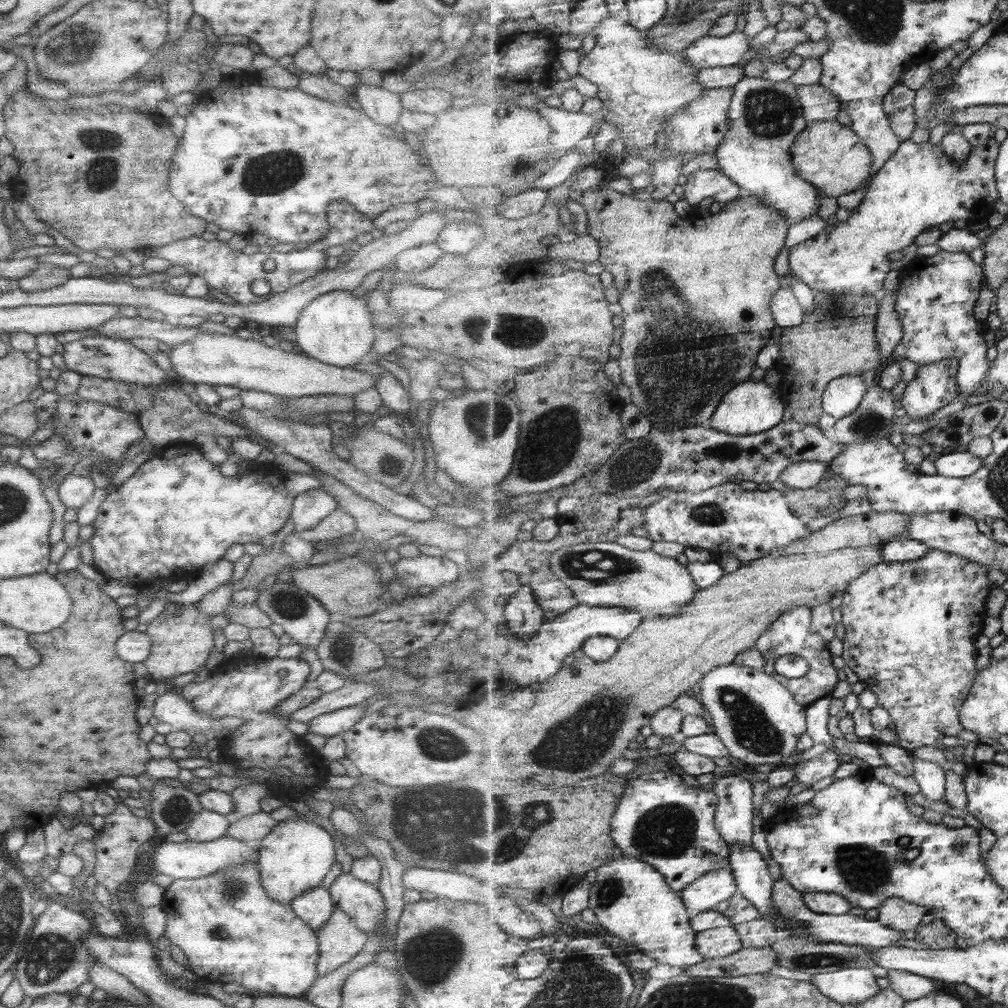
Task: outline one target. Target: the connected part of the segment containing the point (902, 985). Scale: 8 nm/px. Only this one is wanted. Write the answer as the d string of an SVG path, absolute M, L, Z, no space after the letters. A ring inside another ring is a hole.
M893 970L888 971L886 978L890 982L889 988L905 998L905 1001L920 1000L935 994L939 990L939 986L933 980L917 974Z

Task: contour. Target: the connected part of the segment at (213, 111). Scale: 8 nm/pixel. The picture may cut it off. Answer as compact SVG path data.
M225 79L219 83L217 88L213 88L213 90L207 90L202 92L196 103L195 107L189 112L185 117L185 128L183 130L181 140L177 142L177 150L175 150L175 154L173 154L173 158L171 158L171 170L169 170L169 192L173 194L177 200L187 209L187 212L191 213L191 216L196 216L201 220L204 220L206 223L214 224L217 228L221 230L229 230L229 232L233 232L233 234L244 234L245 237L252 236L253 234L263 234L265 238L271 238L271 240L277 240L279 244L303 244L303 242L307 242L307 245L314 243L317 240L321 240L324 236L327 236L329 232L328 220L326 217L326 206L331 204L334 200L345 201L347 204L350 204L358 213L364 214L366 217L370 219L374 219L378 214L381 214L384 210L391 209L398 204L403 202L416 202L419 200L423 200L423 198L429 196L429 190L433 186L432 181L432 172L429 172L429 168L425 168L425 164L421 166L421 158L417 156L417 152L411 152L410 145L405 144L405 140L397 140L397 136L389 130L389 128L381 128L381 126L375 124L375 122L371 121L369 117L366 116L362 111L357 111L352 109L348 105L345 104L335 104L331 101L321 100L318 97L311 96L310 94L304 93L301 89L290 88L289 90L279 90L278 88L273 88L270 86L261 86L257 84L248 84L246 82L241 82L239 79L230 80Z

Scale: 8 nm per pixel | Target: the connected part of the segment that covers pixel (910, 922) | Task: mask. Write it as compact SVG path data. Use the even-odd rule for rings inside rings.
M893 897L887 899L878 908L878 912L878 919L884 925L890 926L902 933L908 930L915 931L915 928L919 928L923 916L930 912L930 910L927 907Z

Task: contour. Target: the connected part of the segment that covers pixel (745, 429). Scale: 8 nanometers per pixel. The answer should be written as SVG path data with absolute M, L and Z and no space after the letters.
M748 379L730 390L717 407L712 418L712 427L719 432L735 436L747 436L770 431L785 420L785 402L779 395L778 388L772 388L763 380Z

